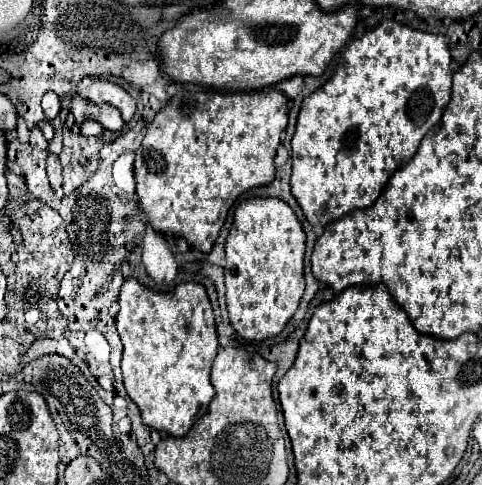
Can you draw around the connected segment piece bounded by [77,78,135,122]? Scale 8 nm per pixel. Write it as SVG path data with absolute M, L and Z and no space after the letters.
M85 78L79 88L77 88L79 96L101 104L101 102L109 102L115 108L121 110L121 116L125 122L129 122L135 114L135 100L131 98L131 94L125 94L125 90L121 86L109 84L107 80L97 80L97 78Z

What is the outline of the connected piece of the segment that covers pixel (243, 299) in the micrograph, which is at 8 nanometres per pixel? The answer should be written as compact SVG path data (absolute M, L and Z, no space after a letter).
M249 198L237 206L225 242L225 286L229 320L241 338L273 338L293 318L305 290L303 256L305 232L283 200Z

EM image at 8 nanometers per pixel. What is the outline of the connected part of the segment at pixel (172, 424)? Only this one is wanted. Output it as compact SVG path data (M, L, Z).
M131 278L119 292L117 326L123 342L123 384L129 398L139 406L143 424L167 436L185 436L215 396L209 370L219 340L205 288L187 282L171 292L153 292Z

